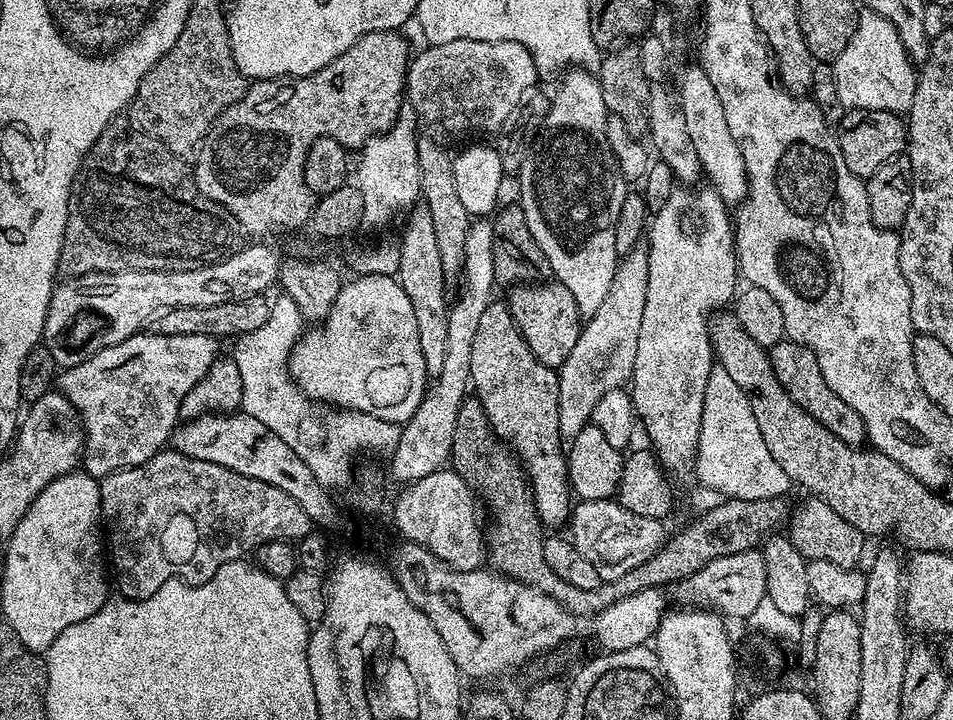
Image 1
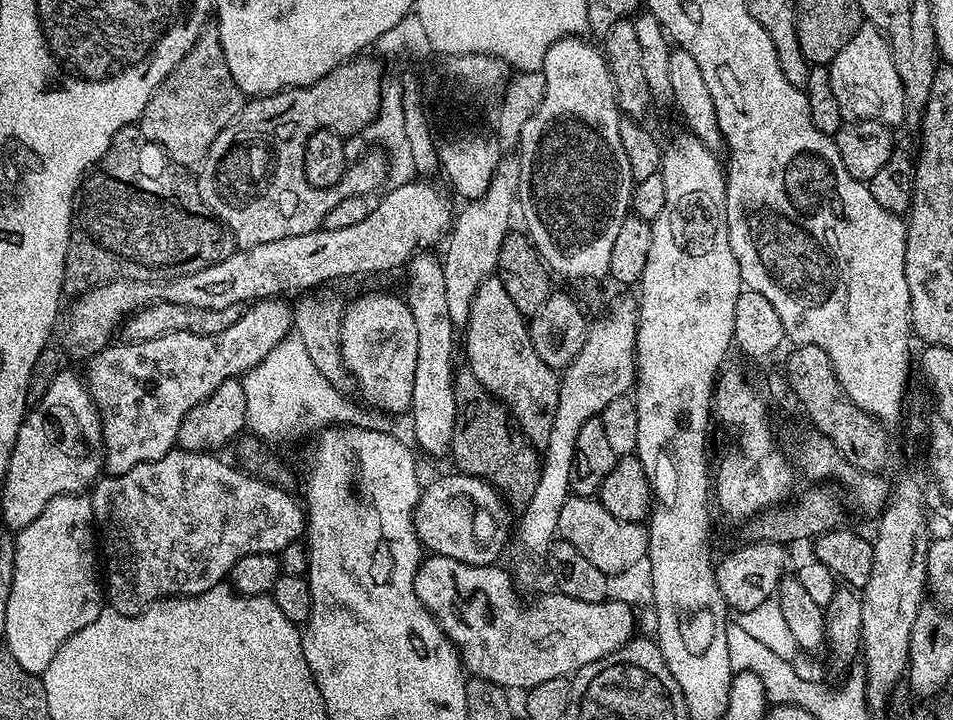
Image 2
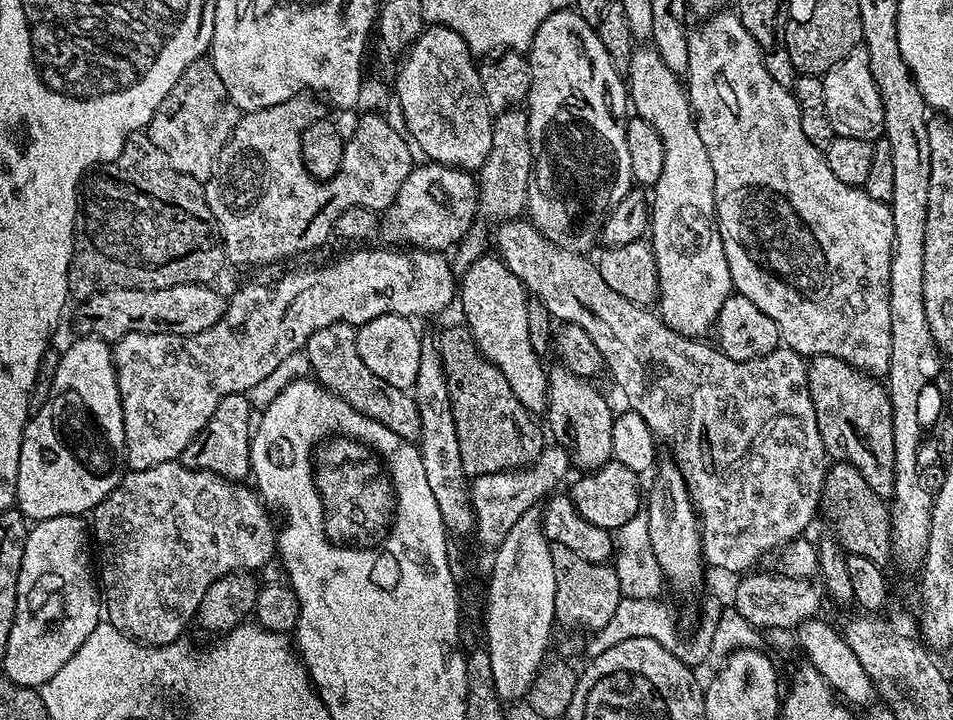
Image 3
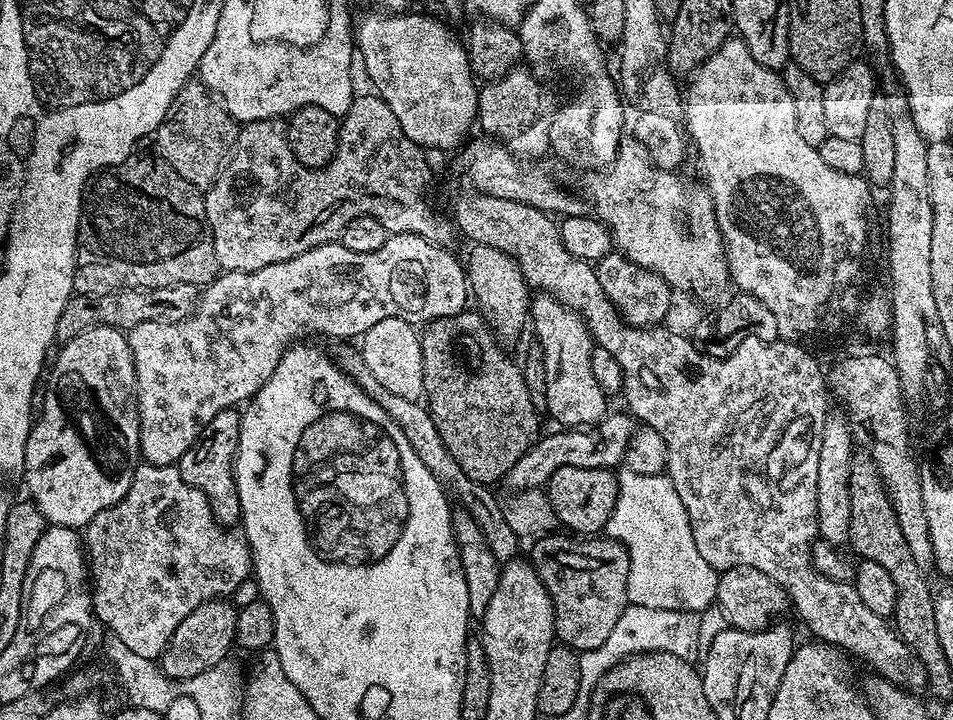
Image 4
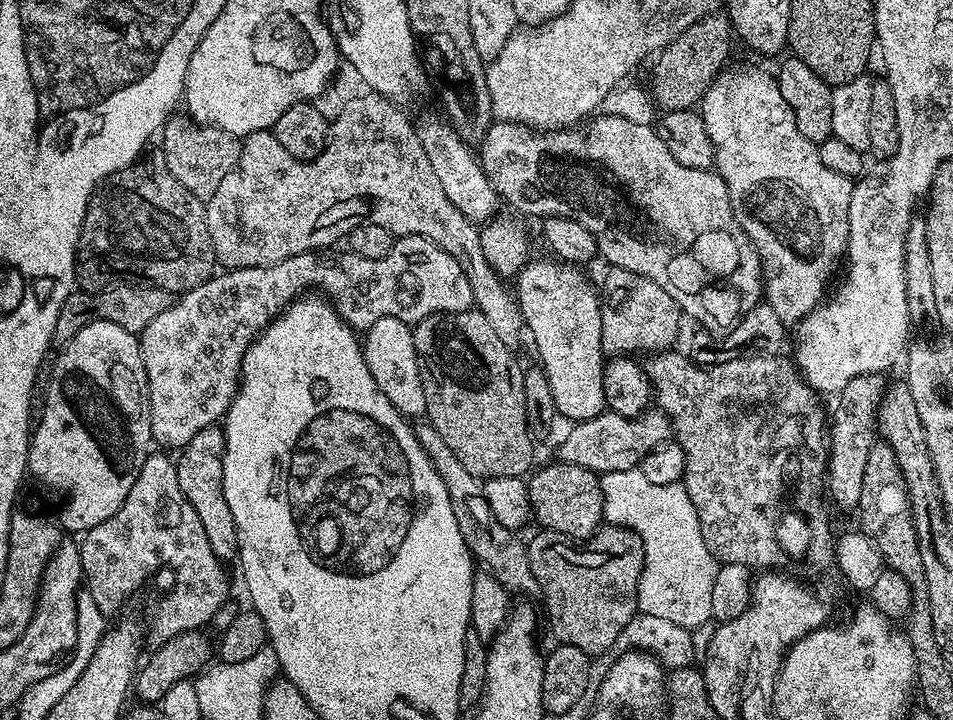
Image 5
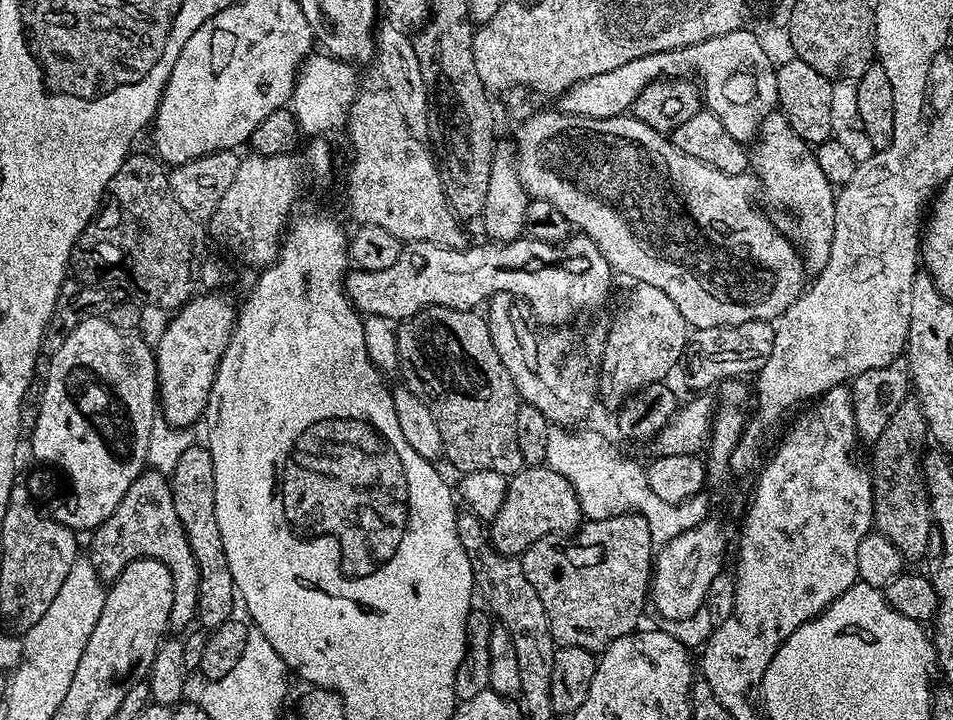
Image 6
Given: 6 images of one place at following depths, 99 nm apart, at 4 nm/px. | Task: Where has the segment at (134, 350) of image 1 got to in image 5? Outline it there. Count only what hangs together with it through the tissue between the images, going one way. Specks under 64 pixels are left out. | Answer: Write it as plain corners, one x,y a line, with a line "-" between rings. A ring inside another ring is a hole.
401,236
393,243
390,254
386,254
386,258
362,258
350,250
343,251
336,252
333,256
327,256
329,254
327,251
313,250
298,254
294,258
286,258
286,262
278,262
265,268
234,268
221,271
219,274
213,275
212,279
207,280
202,286
192,288
188,292
183,293
173,303
171,308
162,310
162,314
158,314
158,318
154,318
154,322
150,322
150,326
146,326
138,333
140,349
142,350
142,366
146,366
146,378
148,379
148,405
150,406
152,438
157,445
161,444
164,447
161,449
172,450
168,448
176,448
175,450
183,450
190,442
190,438
194,438
194,434
198,434
198,430
213,427
223,417
228,407
232,405
232,400
240,387
240,377
244,367
244,355
247,354
248,347
256,341
257,336
285,308
289,308
291,304
295,304
298,298
311,293
308,292
311,288
317,288
318,291
325,292
325,294
320,294
326,297
327,303
335,308
337,314
353,330
367,330
370,326
374,326
374,322
378,322
378,318
386,318
387,316
390,318
398,318
410,326
415,326
419,320
425,320
426,317
433,316
439,312
467,312
473,307
472,284
468,281
468,276
462,270
462,266
458,266
458,262
454,262
454,258
450,254
446,254
446,250
440,248
440,245
436,243
435,239
426,236

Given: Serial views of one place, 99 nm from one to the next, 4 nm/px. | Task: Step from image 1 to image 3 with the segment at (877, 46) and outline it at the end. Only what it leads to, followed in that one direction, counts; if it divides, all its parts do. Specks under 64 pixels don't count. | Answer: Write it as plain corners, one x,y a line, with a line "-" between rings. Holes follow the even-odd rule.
863,46
855,48
838,66
834,66
822,77
826,90
826,114
836,135
846,138
872,140
881,135
884,126
884,107
874,82
868,52

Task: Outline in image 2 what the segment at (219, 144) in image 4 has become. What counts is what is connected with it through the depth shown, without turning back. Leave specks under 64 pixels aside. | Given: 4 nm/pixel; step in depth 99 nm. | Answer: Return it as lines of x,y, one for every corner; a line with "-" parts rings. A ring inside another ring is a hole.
205,27
190,50
174,66
172,73
152,92
138,121
140,132
150,142
159,144
175,164
196,166
208,153
208,148
221,130
244,107
244,91
237,86
222,54
220,29

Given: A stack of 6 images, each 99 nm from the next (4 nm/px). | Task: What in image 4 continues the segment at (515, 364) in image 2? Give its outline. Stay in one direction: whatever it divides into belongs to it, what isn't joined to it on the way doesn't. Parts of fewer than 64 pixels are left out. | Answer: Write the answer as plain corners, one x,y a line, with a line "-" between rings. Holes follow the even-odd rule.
477,244
471,250
466,263
466,279
474,304
476,300
475,307
497,337
518,335
530,320
530,285
518,262
494,246

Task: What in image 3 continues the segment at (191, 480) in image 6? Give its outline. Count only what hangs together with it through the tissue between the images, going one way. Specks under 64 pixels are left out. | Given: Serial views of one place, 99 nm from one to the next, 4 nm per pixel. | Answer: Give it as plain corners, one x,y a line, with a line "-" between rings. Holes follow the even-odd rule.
242,392
230,394
222,398
218,406
214,406
210,422
206,422
206,426
193,438
190,446
182,450
179,461
194,470
206,470
237,482
247,481
250,476
250,446
253,431
254,407
251,400

